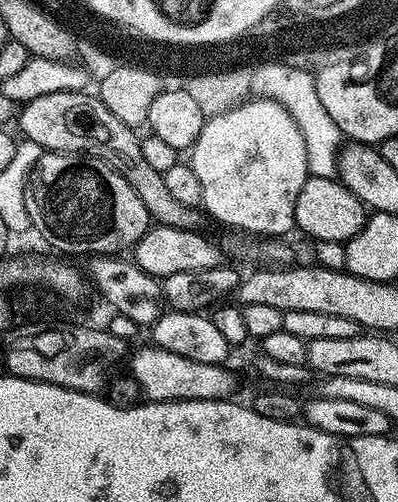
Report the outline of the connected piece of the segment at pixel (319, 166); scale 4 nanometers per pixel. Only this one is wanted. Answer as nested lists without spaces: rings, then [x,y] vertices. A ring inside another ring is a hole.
[[[282,63],[264,65],[256,73],[258,84],[254,86],[253,94],[264,101],[276,101],[295,121],[305,141],[308,174],[313,177],[332,177],[337,171],[338,150],[343,136],[333,119],[329,119],[329,111],[321,107],[315,79],[316,74],[307,67],[298,69]]]

